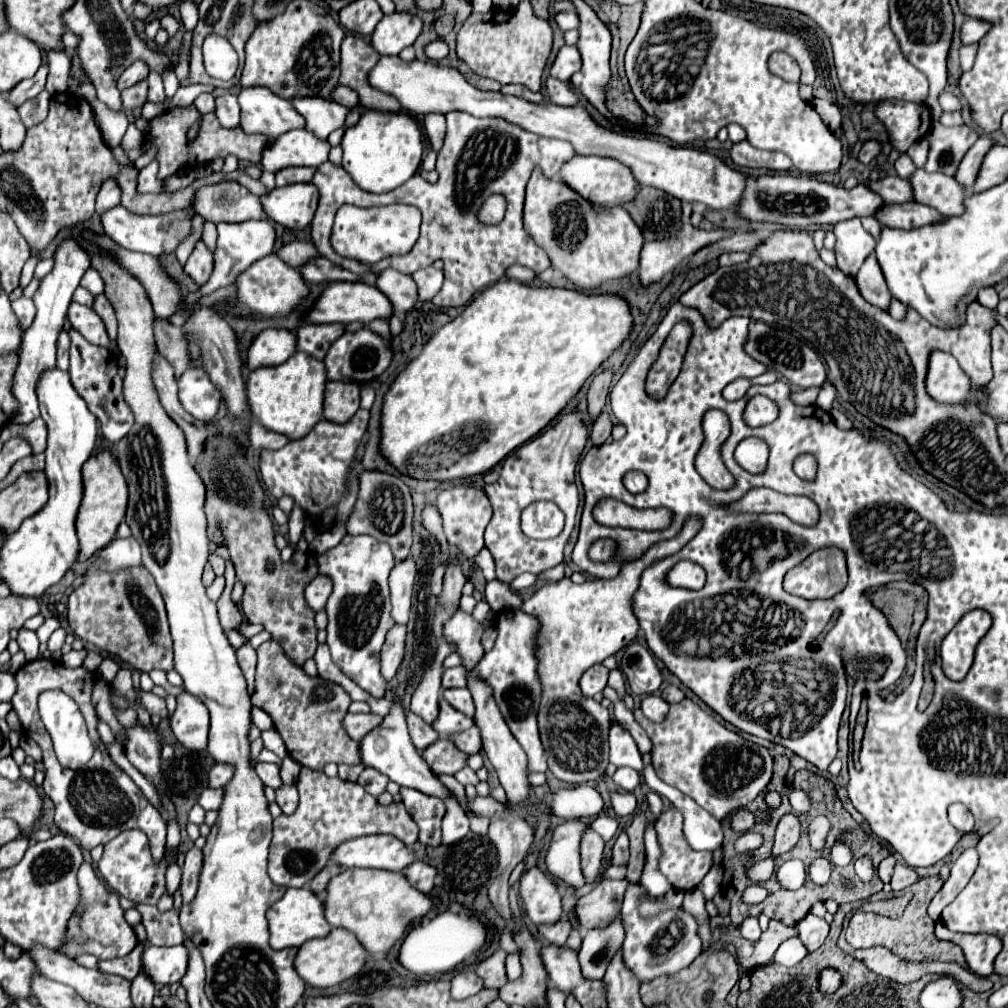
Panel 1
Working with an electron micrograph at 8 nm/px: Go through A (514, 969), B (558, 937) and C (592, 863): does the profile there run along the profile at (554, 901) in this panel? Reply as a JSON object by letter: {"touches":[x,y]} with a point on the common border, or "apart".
{"A":"apart","B":{"touches":[549,924]},"C":"apart"}

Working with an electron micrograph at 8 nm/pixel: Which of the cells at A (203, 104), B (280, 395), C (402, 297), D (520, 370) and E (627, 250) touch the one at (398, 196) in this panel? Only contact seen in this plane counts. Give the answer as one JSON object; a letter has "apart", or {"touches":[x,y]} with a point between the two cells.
{"A":"apart","B":"apart","C":{"touches":[396,270]},"D":{"touches":[481,290]},"E":{"touches":[523,208]}}

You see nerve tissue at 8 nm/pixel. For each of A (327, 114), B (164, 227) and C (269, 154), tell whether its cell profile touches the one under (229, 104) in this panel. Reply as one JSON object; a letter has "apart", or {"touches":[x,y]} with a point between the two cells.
{"A":"apart","B":"apart","C":"apart"}

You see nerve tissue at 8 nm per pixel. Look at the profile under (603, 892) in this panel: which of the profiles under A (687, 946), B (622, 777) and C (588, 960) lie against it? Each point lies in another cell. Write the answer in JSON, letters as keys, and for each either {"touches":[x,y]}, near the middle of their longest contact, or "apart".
{"A":{"touches":[624,892]},"B":"apart","C":{"touches":[609,922]}}

